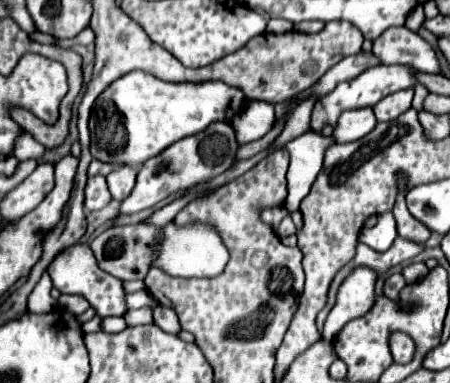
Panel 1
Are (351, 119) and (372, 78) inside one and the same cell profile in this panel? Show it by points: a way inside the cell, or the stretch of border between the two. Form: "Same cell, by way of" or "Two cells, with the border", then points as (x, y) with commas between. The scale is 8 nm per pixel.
Two cells, with the border (334, 127), (337, 124), (338, 118), (340, 117), (340, 114), (342, 114), (342, 112), (345, 112), (346, 110), (357, 110), (372, 107)

